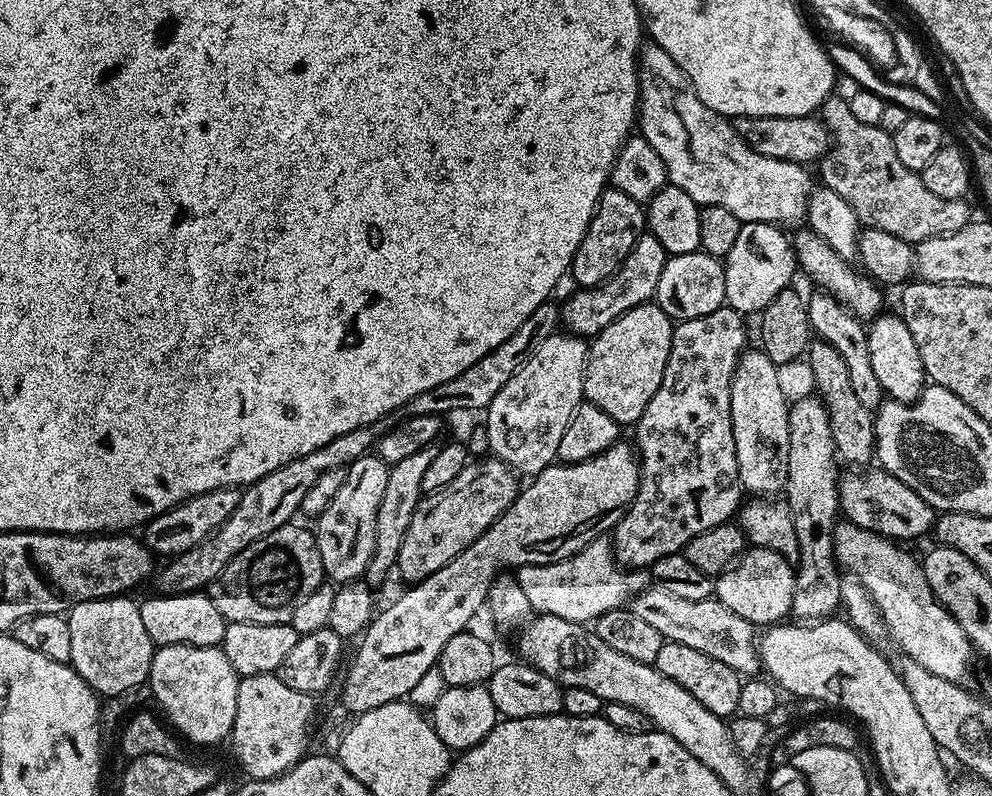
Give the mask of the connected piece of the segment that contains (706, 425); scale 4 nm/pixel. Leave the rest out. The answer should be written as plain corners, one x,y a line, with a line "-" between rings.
725,306
702,318
681,320
673,327
670,358
666,358
662,386
658,386
654,398
650,398
650,406
642,410
642,418
634,425
634,447
640,461
640,485
628,513
617,522
610,536
612,552
625,568
651,569
658,558
680,552
690,542
690,538
702,534
702,530
729,523
741,507
742,485
730,418
730,390
736,364
748,340
748,328
744,320
741,313

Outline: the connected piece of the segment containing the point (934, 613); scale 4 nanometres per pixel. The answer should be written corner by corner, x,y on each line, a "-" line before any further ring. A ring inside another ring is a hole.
847,522
837,523
836,530
832,534
832,545
836,548
836,558
841,569
849,577
859,580
870,594
870,598
874,598
884,619
884,625
888,628
888,636
901,648
899,651
905,656
914,658
918,666
926,666
930,674
938,674
938,678
963,681
965,679
963,676
967,674
968,666
972,662
972,656
974,657
973,646
966,638
959,622
940,605
934,593
928,591
923,563
917,557
915,560
904,549
907,547

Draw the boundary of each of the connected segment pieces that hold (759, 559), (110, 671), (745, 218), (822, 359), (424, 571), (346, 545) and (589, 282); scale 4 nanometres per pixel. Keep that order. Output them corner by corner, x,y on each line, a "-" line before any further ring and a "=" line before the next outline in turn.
749,547
732,567
715,577
714,596
726,610
734,610
738,618
746,618
754,626
771,626
781,623
791,613
795,585
793,561
769,548
=
127,595
111,596
105,600
87,600
78,602
69,608
66,615
70,626
70,652
72,669
89,684
101,697
120,696
131,688
148,684
148,675
152,665
154,645
146,626
142,623
139,603
=
648,42
641,47
638,57
640,70
640,106
638,109
638,132
658,152
665,164
671,187
682,190
701,206
722,206
743,223
766,222
777,226
789,226
805,219
808,214
808,199
814,181
807,167
778,158
766,158
758,154
736,133
736,125
727,116
719,116
706,106
692,88
686,74
662,50
662,46
=
816,338
811,341
806,351
806,359
813,371
815,393
824,403
824,409
830,422
830,434
834,438
837,457
848,466
868,466
873,463
876,454
876,422
873,409
862,406
860,399
854,395
850,383
850,373
846,370
846,362
842,362
842,354
834,350
834,346
825,344
=
473,459
464,467
462,474
450,482
450,486
421,495
396,559
395,571
400,572
402,579
408,580
404,582
424,580
442,570
446,562
458,558
458,554
462,554
470,542
477,540
516,501
517,473
502,460
487,459
=
375,454
359,456
353,464
347,465
342,486
338,494
334,494
330,506
326,506
326,510
315,517
314,535
324,574
337,585
344,584
347,580
361,579
367,573
368,563
374,554
378,505
386,490
388,470
389,465
=
611,186
605,188
596,203
596,212
592,215
590,226
586,230
583,242
572,259
571,279
577,280
580,288
598,288
622,267
630,254
634,242
646,232
646,208
643,203
630,198

